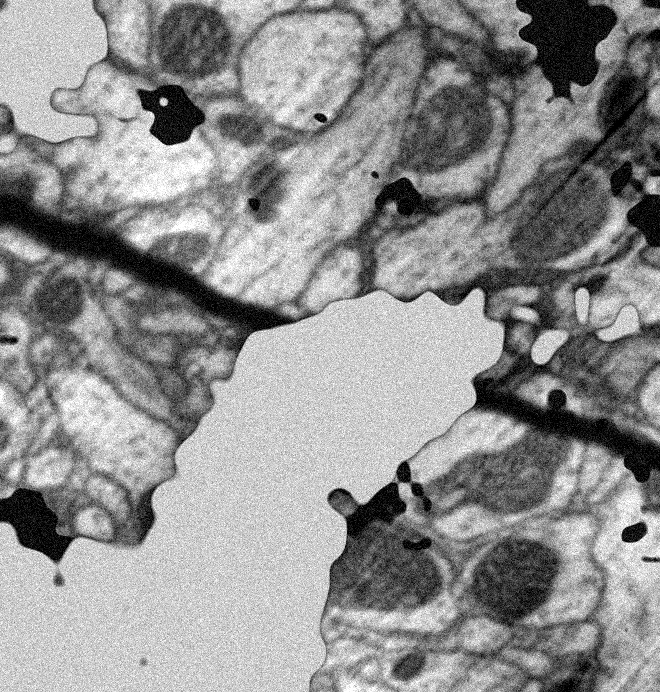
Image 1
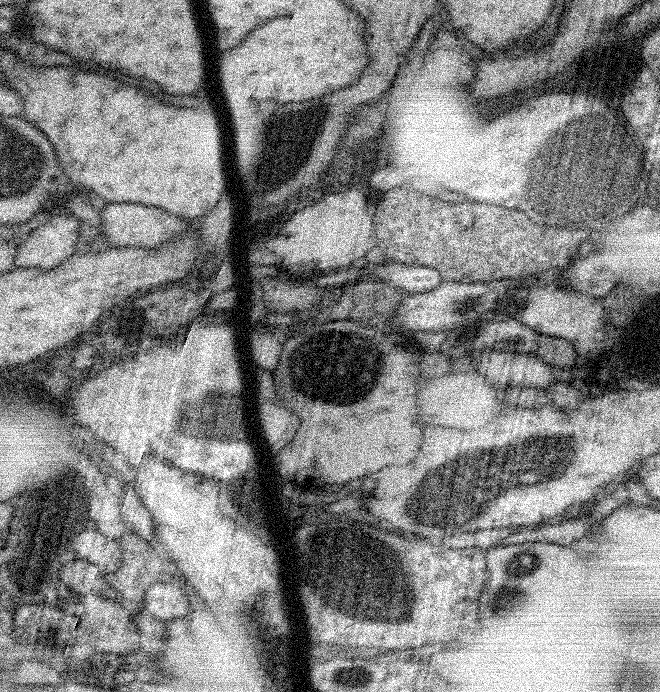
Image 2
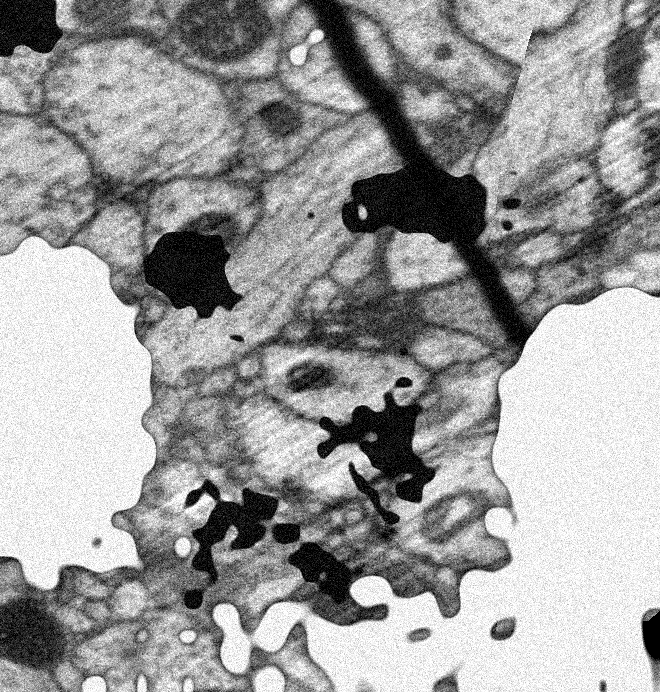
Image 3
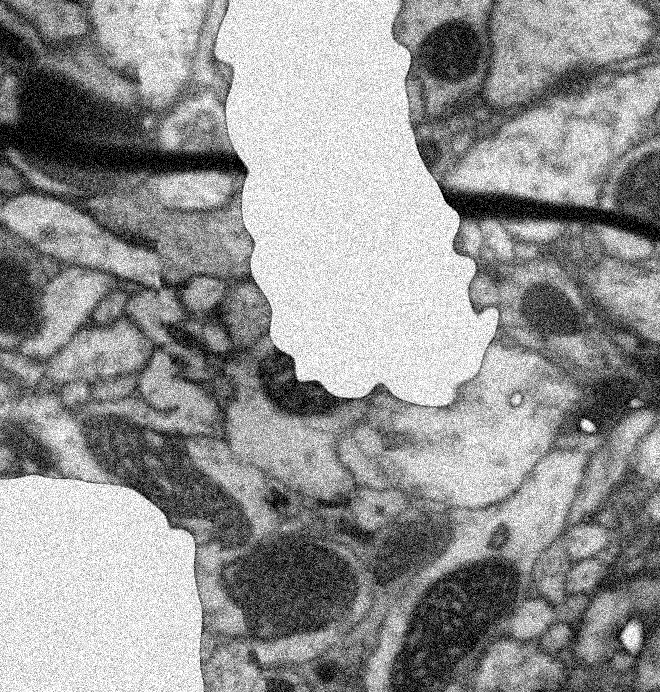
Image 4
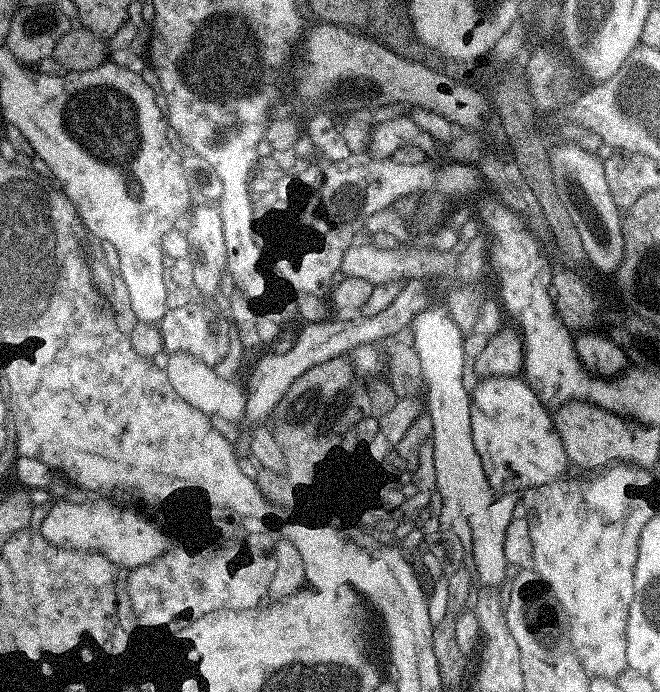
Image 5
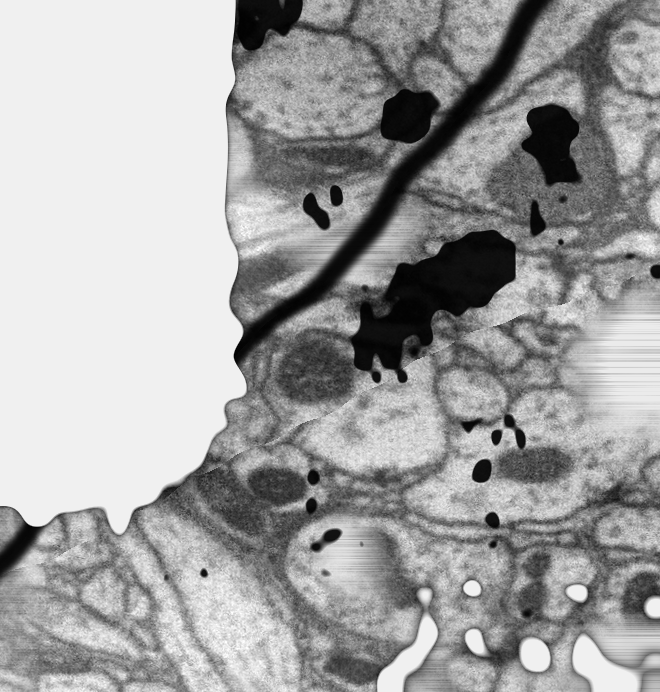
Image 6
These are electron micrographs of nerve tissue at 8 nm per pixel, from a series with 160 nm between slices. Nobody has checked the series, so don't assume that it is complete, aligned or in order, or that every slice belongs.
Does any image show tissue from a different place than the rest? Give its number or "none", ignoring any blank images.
5

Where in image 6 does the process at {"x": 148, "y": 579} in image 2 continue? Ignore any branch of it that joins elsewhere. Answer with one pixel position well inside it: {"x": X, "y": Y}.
{"x": 105, "y": 594}

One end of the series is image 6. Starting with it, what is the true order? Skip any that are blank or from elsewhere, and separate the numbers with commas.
6, 2, 4, 1, 3

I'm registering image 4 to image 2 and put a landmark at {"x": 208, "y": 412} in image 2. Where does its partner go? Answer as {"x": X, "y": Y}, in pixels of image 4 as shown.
{"x": 485, "y": 437}

